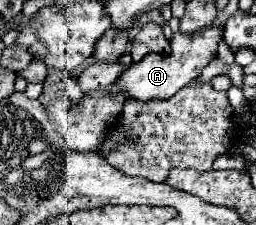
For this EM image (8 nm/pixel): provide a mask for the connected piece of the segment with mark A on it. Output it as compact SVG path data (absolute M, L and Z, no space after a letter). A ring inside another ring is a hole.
M210 25L204 27L196 33L174 33L170 39L170 53L168 55L160 55L160 53L148 53L144 55L142 61L130 65L118 79L118 83L114 83L112 87L108 87L112 93L118 91L126 91L128 97L132 99L140 99L140 101L148 101L148 99L170 99L172 95L176 95L186 83L190 83L192 79L196 79L202 69L216 57L216 49L218 43L222 41L222 27L218 25Z

